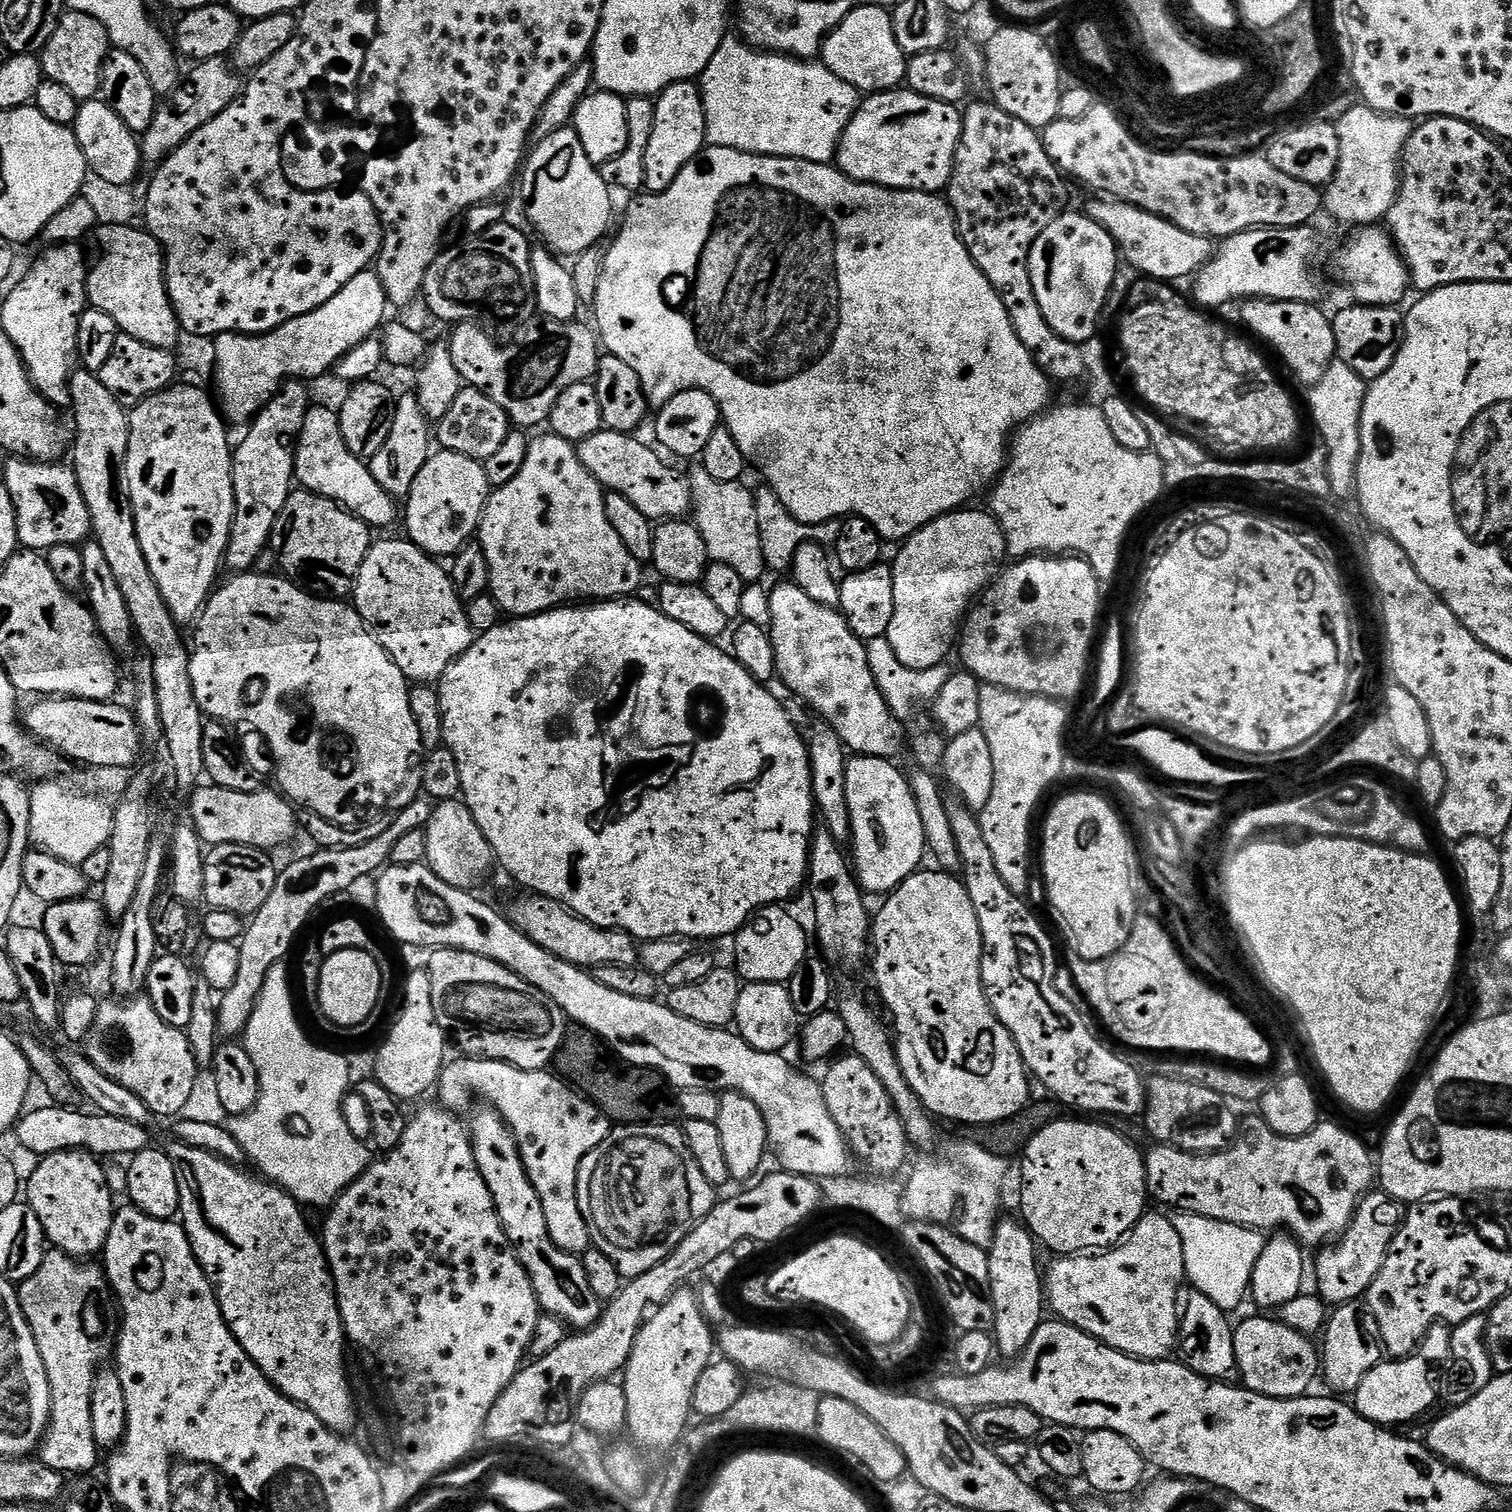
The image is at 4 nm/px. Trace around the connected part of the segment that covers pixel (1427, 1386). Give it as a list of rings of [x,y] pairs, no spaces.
[[[1434,1325],[1424,1335],[1418,1350],[1412,1355],[1385,1359],[1376,1364],[1374,1370],[1366,1374],[1366,1378],[1362,1378],[1362,1386],[1358,1386],[1354,1394],[1356,1412],[1362,1418],[1381,1426],[1396,1426],[1392,1424],[1404,1424],[1407,1420],[1418,1419],[1435,1400],[1438,1400],[1438,1373],[1442,1366],[1449,1363],[1451,1355],[1452,1333],[1449,1325]]]

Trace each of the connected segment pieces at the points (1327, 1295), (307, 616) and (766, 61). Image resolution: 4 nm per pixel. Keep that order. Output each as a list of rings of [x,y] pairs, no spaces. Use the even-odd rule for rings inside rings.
[[[1383,1190],[1369,1191],[1356,1207],[1352,1221],[1343,1236],[1319,1249],[1316,1260],[1316,1288],[1321,1300],[1328,1306],[1339,1306],[1359,1301],[1368,1287],[1378,1278],[1386,1262],[1392,1239],[1402,1223],[1402,1208]]]
[[[249,570],[233,575],[231,577],[233,580],[226,581],[224,585],[221,583],[208,597],[207,603],[204,604],[198,619],[195,621],[196,633],[193,634],[192,640],[190,636],[188,673],[194,690],[194,698],[200,707],[200,711],[204,713],[205,717],[211,718],[213,721],[223,721],[228,718],[224,716],[235,714],[236,695],[239,692],[247,693],[248,683],[252,680],[261,681],[264,704],[256,704],[253,708],[246,709],[244,716],[264,735],[264,740],[268,743],[269,750],[272,751],[272,760],[276,763],[276,780],[280,783],[278,785],[279,791],[289,801],[295,802],[297,805],[299,805],[298,803],[304,804],[300,806],[303,806],[307,811],[317,812],[319,816],[332,821],[333,824],[345,826],[355,825],[357,821],[369,814],[395,814],[399,812],[401,808],[405,808],[409,802],[421,795],[422,764],[426,755],[426,750],[422,746],[418,734],[418,722],[414,722],[414,714],[410,714],[410,698],[408,697],[410,681],[402,674],[402,670],[398,670],[396,663],[389,658],[387,650],[377,642],[376,637],[372,635],[368,625],[364,623],[364,619],[351,603],[341,602],[336,598],[321,598],[283,575],[267,576],[264,572],[256,571]],[[295,696],[300,701],[297,704],[292,704],[292,699]],[[336,731],[348,736],[353,750],[356,751],[356,765],[349,770],[348,776],[340,776],[340,736]]]
[[[736,34],[725,35],[718,50],[714,50],[714,58],[710,58],[706,70],[698,77],[698,83],[706,114],[706,140],[711,147],[749,152],[755,156],[805,160],[811,164],[835,161],[840,136],[862,99],[850,82],[842,82],[842,78],[822,62],[753,48]]]

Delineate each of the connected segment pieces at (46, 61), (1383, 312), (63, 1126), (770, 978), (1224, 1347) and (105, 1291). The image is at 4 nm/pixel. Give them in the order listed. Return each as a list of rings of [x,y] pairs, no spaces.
[[[68,10],[56,23],[54,34],[50,34],[43,52],[39,53],[40,65],[44,67],[47,79],[58,82],[58,86],[66,86],[76,100],[83,102],[99,93],[103,62],[109,51],[106,26],[102,26],[98,18],[90,18],[90,14]]]
[[[1357,304],[1331,317],[1337,357],[1366,382],[1386,374],[1404,343],[1405,313],[1391,304]]]
[[[48,1104],[44,1108],[38,1108],[28,1111],[17,1121],[15,1125],[16,1136],[19,1142],[30,1152],[38,1154],[37,1157],[43,1158],[51,1153],[68,1152],[68,1151],[88,1151],[92,1155],[100,1158],[104,1156],[114,1156],[110,1158],[120,1158],[116,1156],[133,1156],[141,1152],[142,1149],[151,1147],[152,1140],[150,1134],[146,1130],[144,1124],[136,1124],[134,1122],[127,1122],[126,1119],[114,1118],[110,1115],[99,1115],[92,1112],[90,1114],[82,1114],[74,1110],[68,1110],[66,1106],[58,1104]]]
[[[765,906],[757,908],[748,920],[735,933],[736,964],[735,971],[741,981],[749,984],[783,984],[802,966],[809,955],[808,936],[804,928],[787,912],[784,906]]]
[[[1199,1294],[1185,1299],[1182,1304],[1180,1330],[1178,1333],[1178,1356],[1191,1372],[1208,1380],[1236,1382],[1240,1380],[1240,1367],[1234,1354],[1234,1324],[1229,1313],[1222,1311],[1210,1298]]]
[[[59,1250],[44,1253],[42,1266],[30,1274],[30,1278],[19,1281],[18,1295],[22,1314],[34,1334],[42,1366],[46,1370],[48,1385],[52,1391],[52,1407],[42,1433],[38,1459],[50,1468],[63,1474],[88,1474],[96,1464],[98,1449],[94,1442],[94,1426],[90,1426],[90,1394],[94,1378],[104,1360],[113,1355],[120,1321],[118,1308],[113,1303],[112,1285],[108,1282],[108,1273],[96,1262],[85,1262],[80,1258],[67,1256]]]

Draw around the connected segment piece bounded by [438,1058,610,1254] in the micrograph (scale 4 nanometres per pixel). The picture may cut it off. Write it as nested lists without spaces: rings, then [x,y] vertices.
[[[460,1058],[445,1063],[438,1081],[439,1103],[449,1110],[461,1110],[472,1100],[472,1092],[476,1096],[485,1096],[487,1103],[499,1112],[512,1129],[524,1169],[528,1171],[530,1182],[542,1202],[542,1211],[546,1214],[546,1226],[550,1226],[550,1238],[562,1250],[573,1254],[589,1251],[592,1239],[586,1226],[586,1218],[582,1218],[582,1210],[578,1206],[576,1183],[580,1163],[608,1137],[610,1121],[599,1110],[584,1099],[579,1092],[573,1090],[559,1075],[551,1071],[531,1072],[516,1068],[501,1060],[485,1060],[483,1058]]]

